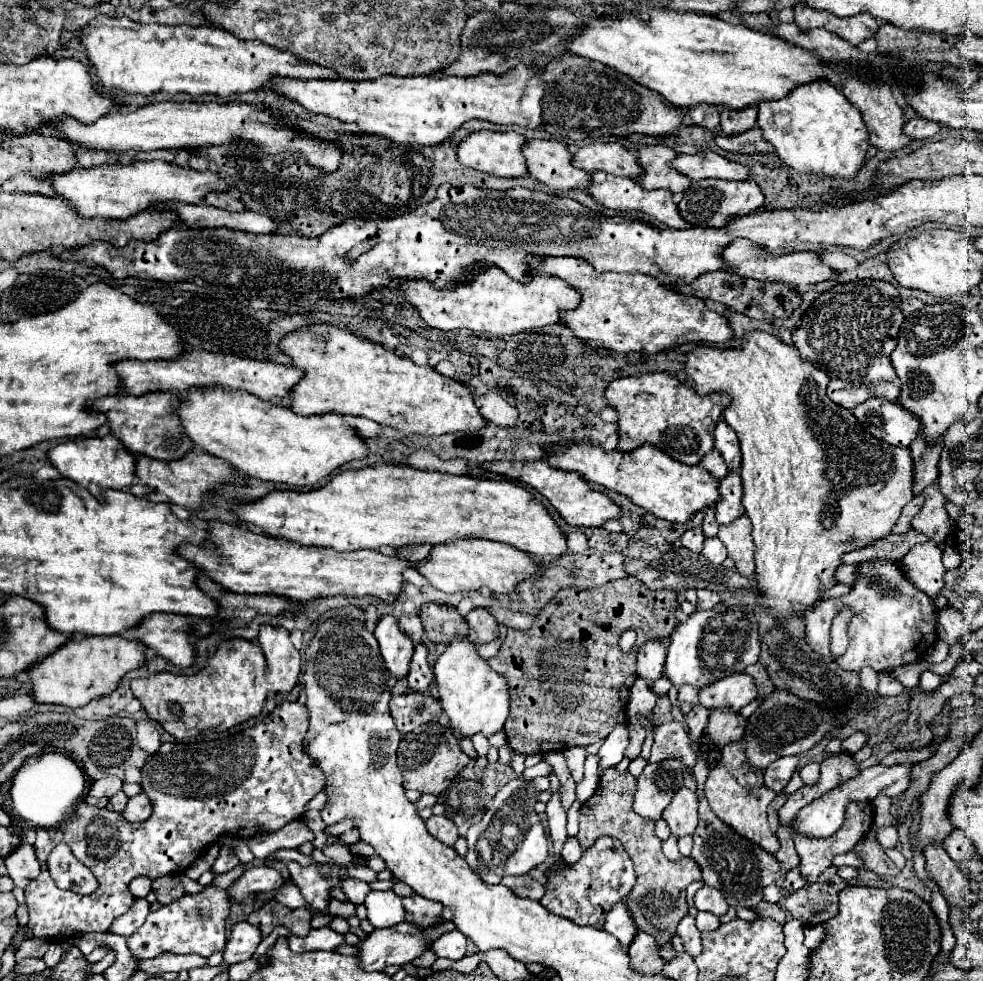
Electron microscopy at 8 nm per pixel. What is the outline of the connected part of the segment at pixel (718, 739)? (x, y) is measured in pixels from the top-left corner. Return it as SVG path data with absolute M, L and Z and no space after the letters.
M712 711L710 721L706 725L706 735L714 741L718 749L726 747L728 743L740 741L744 735L746 719L742 719L738 713L728 715L728 711Z

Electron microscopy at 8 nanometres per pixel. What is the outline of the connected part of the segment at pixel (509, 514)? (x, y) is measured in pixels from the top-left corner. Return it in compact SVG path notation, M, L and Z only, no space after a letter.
M376 465L356 471L338 473L326 487L308 493L296 491L272 491L256 503L244 503L236 507L236 513L248 525L254 525L268 535L298 541L300 545L330 547L336 551L356 549L380 549L380 547L406 547L406 545L448 545L456 539L492 539L508 543L524 553L538 555L540 559L554 559L566 553L566 537L554 523L548 509L520 483L508 479L478 479L456 477L440 471L420 471L410 465Z

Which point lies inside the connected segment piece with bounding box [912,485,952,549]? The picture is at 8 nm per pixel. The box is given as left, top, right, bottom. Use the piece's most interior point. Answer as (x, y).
(932, 520)

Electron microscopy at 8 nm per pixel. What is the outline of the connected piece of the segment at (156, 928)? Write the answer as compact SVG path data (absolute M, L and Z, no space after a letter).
M208 887L196 895L184 895L182 899L176 899L168 905L162 905L158 911L150 911L144 925L136 929L130 937L126 937L126 945L134 959L154 959L162 953L188 953L188 955L202 955L210 957L216 951L224 951L226 945L226 917L230 913L230 897L220 887Z

